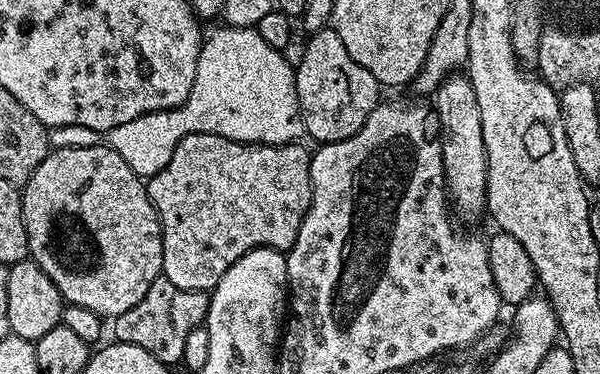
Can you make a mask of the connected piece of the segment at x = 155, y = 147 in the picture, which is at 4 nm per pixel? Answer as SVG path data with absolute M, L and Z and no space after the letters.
M219 25L214 32L205 36L202 48L200 49L200 57L196 61L196 81L192 81L192 93L188 93L188 101L184 101L180 107L174 107L171 111L153 111L147 115L136 117L132 121L124 121L124 125L116 125L116 129L103 132L87 129L85 125L64 125L63 127L51 127L50 146L56 147L97 147L103 142L105 146L111 147L116 153L120 153L120 157L124 157L124 161L128 161L128 165L136 174L143 177L149 177L160 173L160 169L164 169L164 165L168 165L168 161L172 161L172 153L176 153L176 145L186 135L192 133L212 133L220 137L228 137L232 141L240 141L241 143L268 143L268 144L288 144L301 142L306 135L306 126L303 123L302 110L299 108L299 97L296 93L296 83L293 64L286 59L286 55L278 50L272 49L272 45L268 45L268 41L264 41L264 37L260 37L260 33L253 27L231 27L227 25Z

